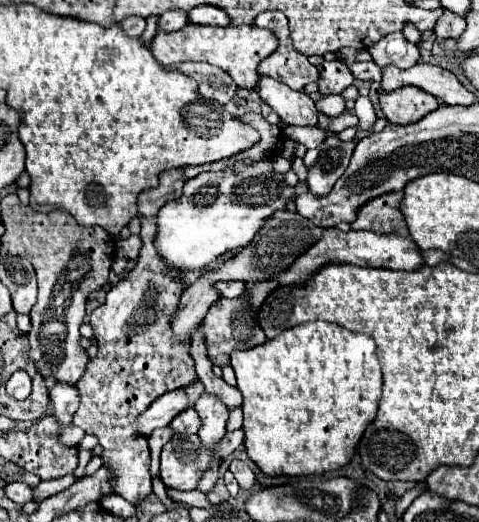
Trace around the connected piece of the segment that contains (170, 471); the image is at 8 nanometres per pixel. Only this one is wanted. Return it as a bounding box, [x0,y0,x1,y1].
[160,433,212,491]

